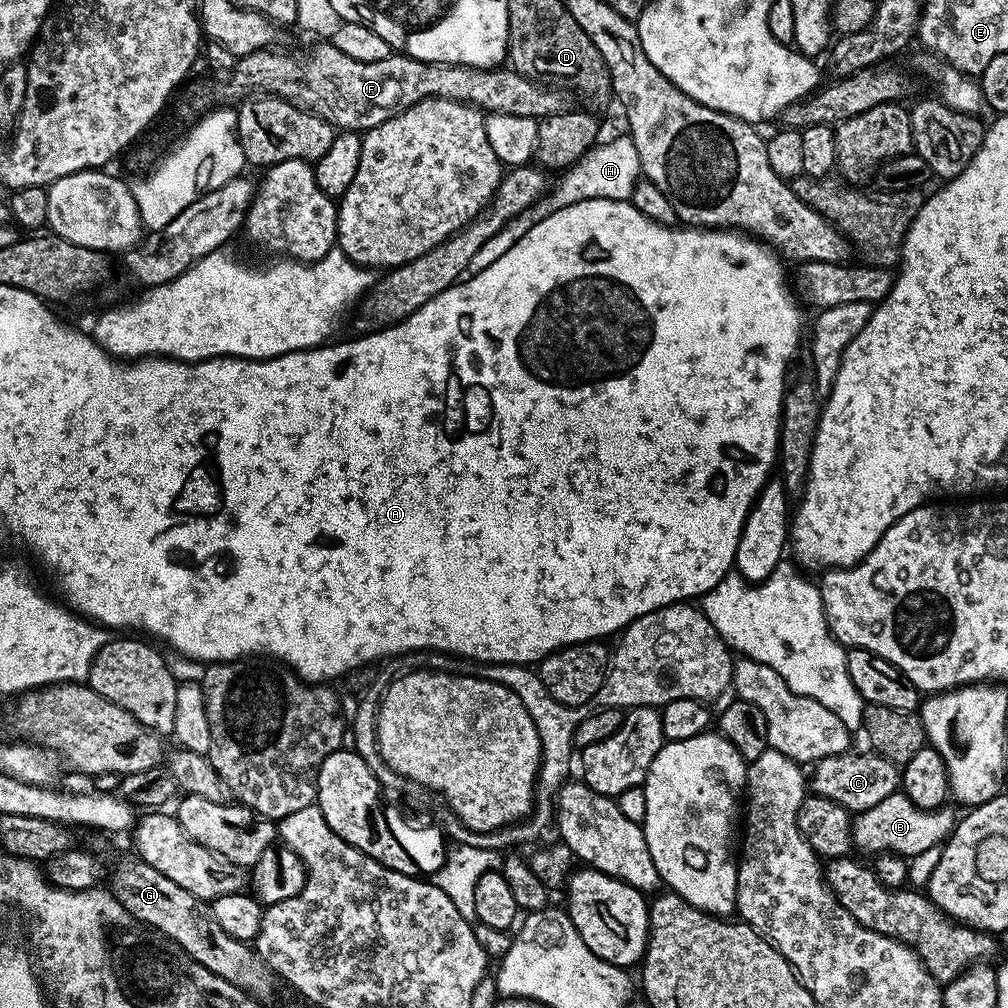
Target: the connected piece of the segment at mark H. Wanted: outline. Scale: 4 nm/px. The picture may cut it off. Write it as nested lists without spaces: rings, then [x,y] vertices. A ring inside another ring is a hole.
[[[621,134],[617,140],[612,140],[609,144],[604,143],[597,143],[591,152],[588,152],[581,160],[576,161],[568,168],[561,175],[564,177],[557,184],[555,181],[547,195],[537,200],[527,212],[523,212],[522,215],[511,220],[501,232],[494,234],[494,238],[490,238],[490,242],[482,242],[478,254],[474,254],[474,258],[470,258],[468,272],[481,272],[486,270],[486,266],[498,262],[498,258],[502,258],[506,254],[506,250],[510,250],[510,246],[514,246],[514,242],[518,242],[518,238],[522,238],[526,234],[526,230],[530,230],[534,224],[542,218],[546,218],[551,212],[557,212],[559,208],[594,198],[628,200],[637,181],[642,176],[638,150],[634,146],[632,137],[627,134]]]

